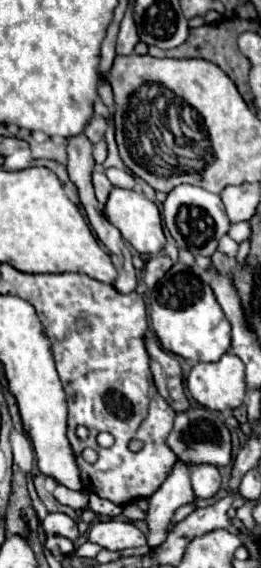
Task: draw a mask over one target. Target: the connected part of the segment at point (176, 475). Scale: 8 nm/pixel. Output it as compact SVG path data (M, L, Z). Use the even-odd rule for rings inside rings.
M177 462L173 472L161 484L161 488L149 498L149 514L147 514L149 548L157 548L161 546L161 542L165 542L175 510L193 500L195 494L189 482L189 468L183 462Z

